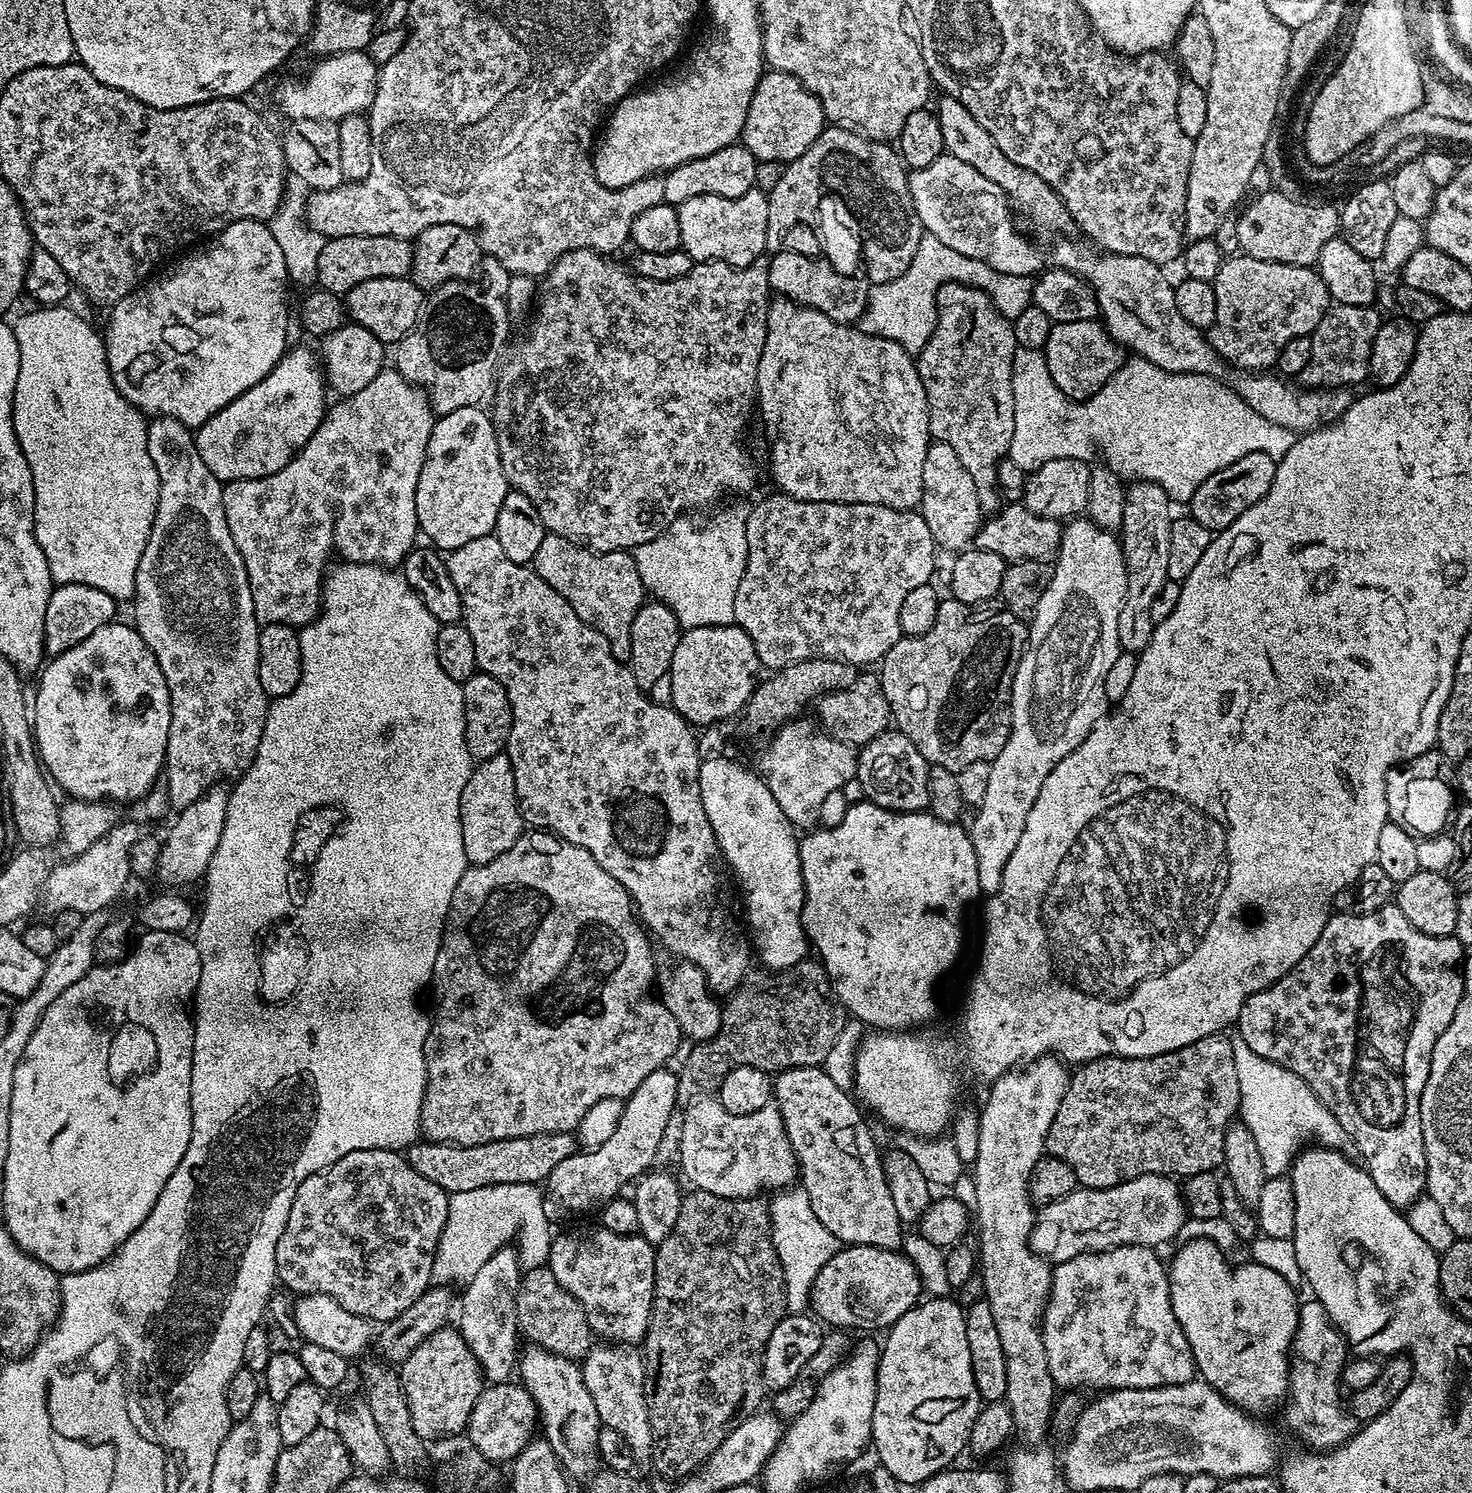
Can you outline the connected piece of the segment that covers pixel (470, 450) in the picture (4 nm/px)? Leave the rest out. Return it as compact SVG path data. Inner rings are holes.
M477 406L446 412L433 423L426 458L422 462L422 474L418 474L416 527L433 549L445 553L453 552L458 546L466 546L466 542L474 542L474 538L493 535L502 498L506 498L510 491L502 470L502 458L498 454L497 425L482 409Z

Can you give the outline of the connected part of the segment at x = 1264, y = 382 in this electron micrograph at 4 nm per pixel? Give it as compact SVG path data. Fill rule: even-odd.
M1244 374L1239 378L1241 380L1234 384L1234 391L1244 399L1246 406L1293 434L1315 432L1317 428L1332 423L1348 409L1350 403L1349 393L1344 390L1332 390L1327 394L1320 390L1296 393L1287 379L1276 374Z

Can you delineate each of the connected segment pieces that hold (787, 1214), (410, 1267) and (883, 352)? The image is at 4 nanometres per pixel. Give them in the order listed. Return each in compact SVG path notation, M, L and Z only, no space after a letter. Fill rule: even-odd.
M789 1187L777 1196L780 1197L770 1204L772 1241L784 1275L788 1312L800 1314L809 1307L814 1278L818 1278L818 1270L822 1270L822 1266L826 1266L826 1262L830 1262L832 1255L837 1252L838 1241L830 1230L826 1230L818 1214L814 1214L814 1206L810 1206L810 1198L803 1187Z
M375 1148L374 1150L354 1150L350 1154L346 1154L342 1158L338 1158L338 1162L334 1162L328 1168L322 1168L319 1172L310 1174L304 1179L298 1186L298 1190L294 1194L294 1202L290 1206L290 1218L286 1218L286 1230L282 1230L282 1238L278 1238L278 1250L276 1251L276 1279L282 1285L285 1284L287 1291L292 1294L307 1294L310 1292L321 1292L326 1294L330 1298L334 1298L338 1302L338 1306L342 1306L350 1314L355 1316L363 1316L365 1320L369 1322L387 1322L393 1320L398 1314L402 1314L402 1310L406 1310L410 1306L414 1306L414 1302L418 1302L418 1298L423 1292L427 1292L430 1285L433 1283L432 1278L432 1263L435 1260L436 1247L439 1244L440 1235L443 1232L443 1227L446 1226L447 1222L447 1208L448 1208L448 1197L449 1193L434 1184L428 1178L424 1178L422 1174L414 1170L414 1166L408 1164L407 1159L400 1152L392 1152L388 1148Z
M777 295L768 306L768 333L756 375L756 396L758 412L760 408L765 422L777 432L777 436L772 440L772 472L777 486L780 487L777 489L783 495L793 496L795 500L812 502L881 504L901 510L919 509L924 489L922 470L926 466L926 454L930 443L927 396L913 353L906 351L898 342L881 336L872 336L868 331L856 326L840 324L837 320L831 320L825 312L819 312L817 308L810 308L807 304Z

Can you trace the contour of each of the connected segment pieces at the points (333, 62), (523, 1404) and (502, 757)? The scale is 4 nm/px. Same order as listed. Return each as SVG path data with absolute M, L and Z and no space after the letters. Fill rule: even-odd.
M367 51L339 52L334 56L319 59L318 63L302 81L288 78L276 90L276 102L287 119L318 118L337 123L354 113L365 113L373 104L376 93L379 67Z
M520 1382L493 1383L491 1386L485 1387L484 1391L480 1393L478 1402L475 1404L474 1410L471 1411L471 1418L468 1419L466 1434L470 1436L470 1440L475 1446L473 1449L485 1460L511 1462L534 1439L535 1432L532 1431L535 1428L536 1430L538 1428L536 1402L524 1385Z
M507 751L499 752L494 758L481 760L473 767L462 790L460 821L462 846L466 850L469 865L494 862L498 854L506 854L506 850L510 850L510 846L518 842L526 825L520 817L520 807L514 790L514 770L510 766Z

